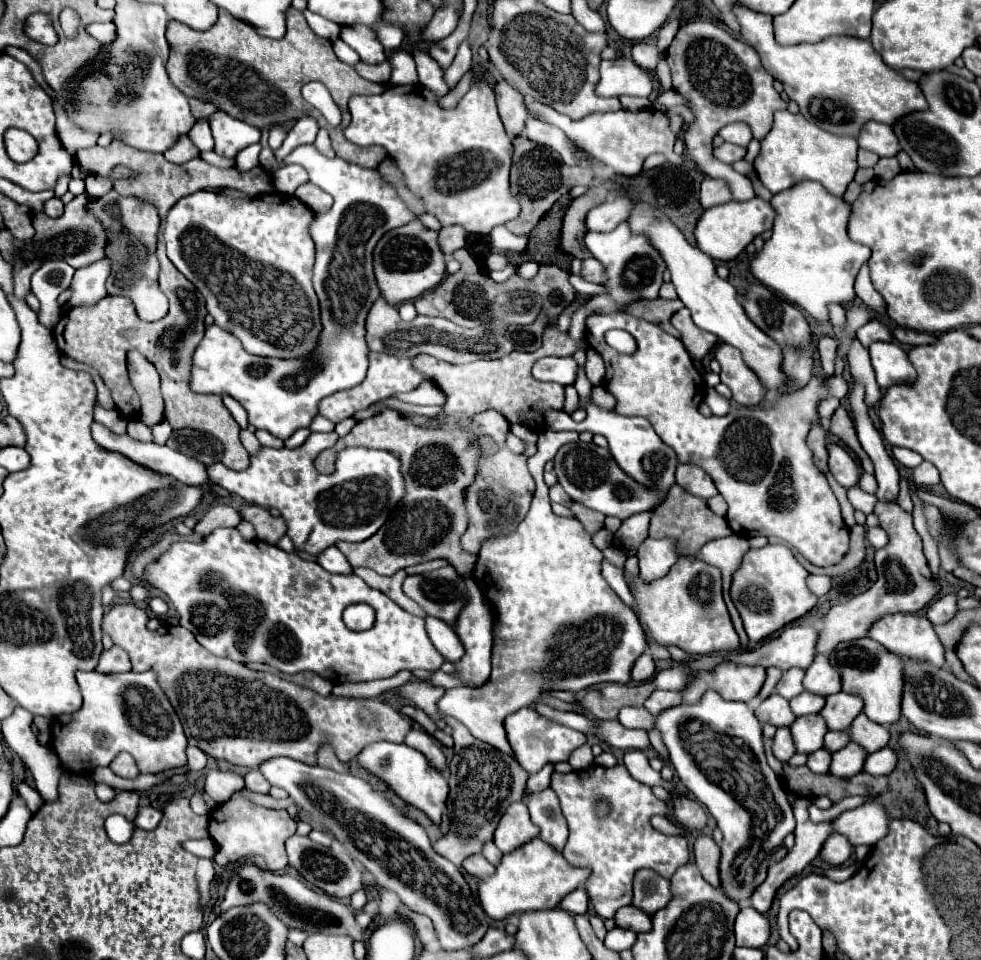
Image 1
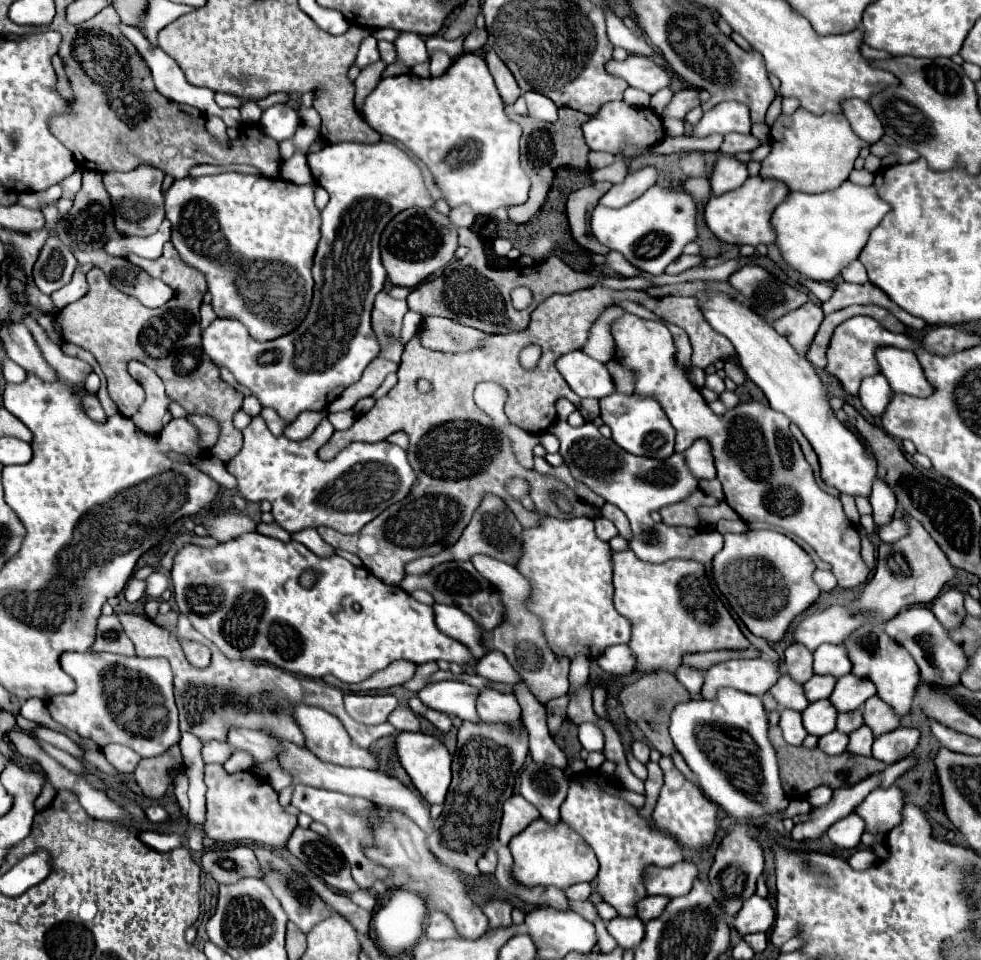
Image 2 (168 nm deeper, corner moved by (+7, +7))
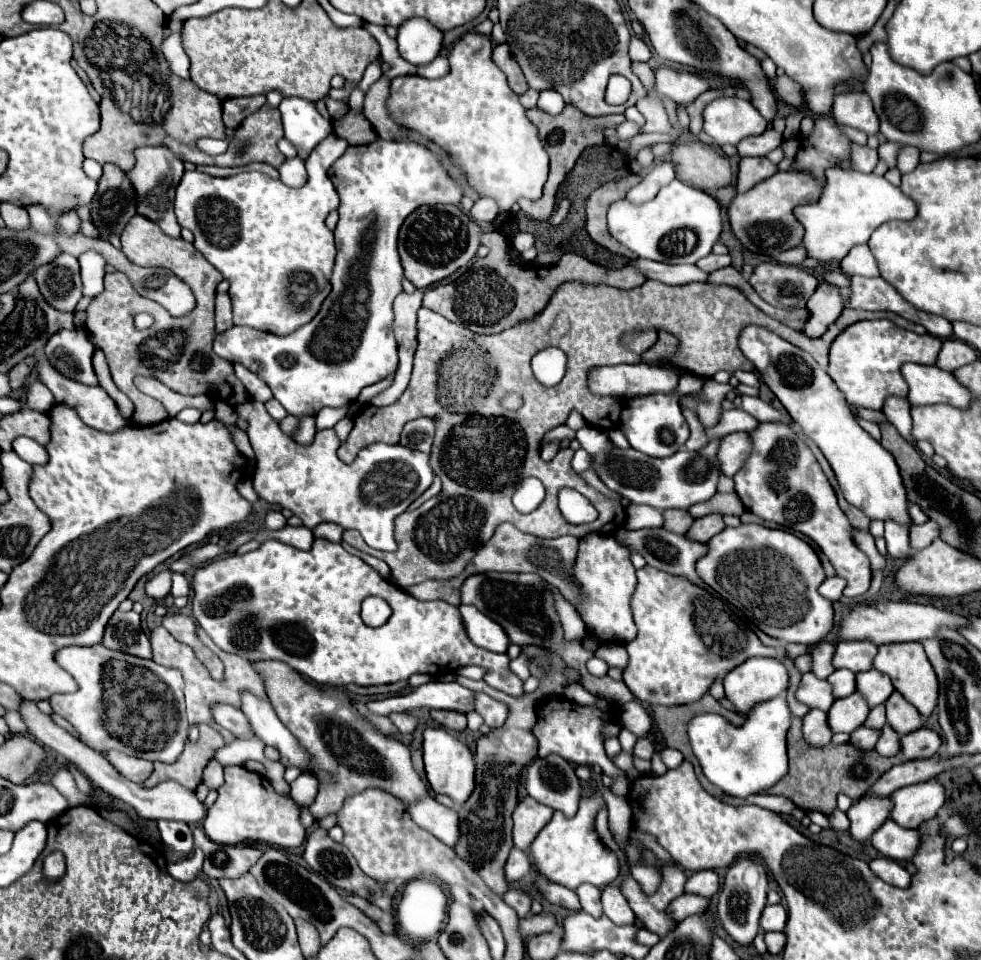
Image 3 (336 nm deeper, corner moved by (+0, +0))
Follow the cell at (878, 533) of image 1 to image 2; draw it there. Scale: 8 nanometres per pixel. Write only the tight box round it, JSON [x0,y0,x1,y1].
[877,518,909,542]

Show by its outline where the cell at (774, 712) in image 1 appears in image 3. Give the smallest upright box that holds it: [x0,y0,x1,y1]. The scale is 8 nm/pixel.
[796,673,834,711]

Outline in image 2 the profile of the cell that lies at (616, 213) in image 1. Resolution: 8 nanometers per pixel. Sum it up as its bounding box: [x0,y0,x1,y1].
[599,166,657,208]

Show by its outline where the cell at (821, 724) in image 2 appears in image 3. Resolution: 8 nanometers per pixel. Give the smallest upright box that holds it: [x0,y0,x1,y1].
[828,693,868,733]

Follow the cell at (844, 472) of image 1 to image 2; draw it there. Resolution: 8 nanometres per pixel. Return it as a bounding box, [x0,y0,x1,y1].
[695,292,877,498]

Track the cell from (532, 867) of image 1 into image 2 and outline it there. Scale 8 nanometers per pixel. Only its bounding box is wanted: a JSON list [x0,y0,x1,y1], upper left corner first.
[509,818,599,890]

